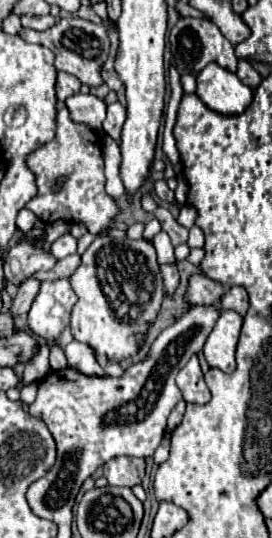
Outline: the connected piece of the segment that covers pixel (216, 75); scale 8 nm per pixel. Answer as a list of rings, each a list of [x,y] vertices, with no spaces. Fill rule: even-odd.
[[[208,64],[196,76],[196,96],[214,112],[224,116],[242,114],[252,102],[252,90],[240,78],[218,64]]]

